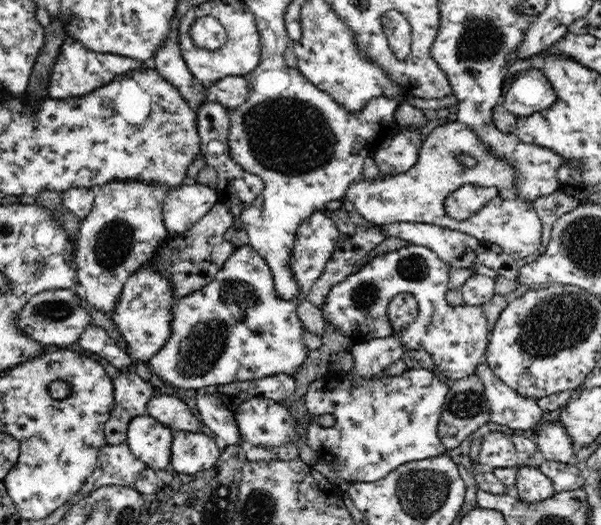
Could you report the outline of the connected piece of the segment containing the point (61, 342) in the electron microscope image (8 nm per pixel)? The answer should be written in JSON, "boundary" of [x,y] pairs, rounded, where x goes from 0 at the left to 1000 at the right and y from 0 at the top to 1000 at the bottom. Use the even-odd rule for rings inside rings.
{"boundary":[[[90,549],[57,562],[45,581],[27,596],[27,621],[52,648],[67,651],[72,659],[95,657],[111,665],[120,653],[128,653],[136,630],[151,617],[151,600],[135,581],[135,560],[118,549]]]}

